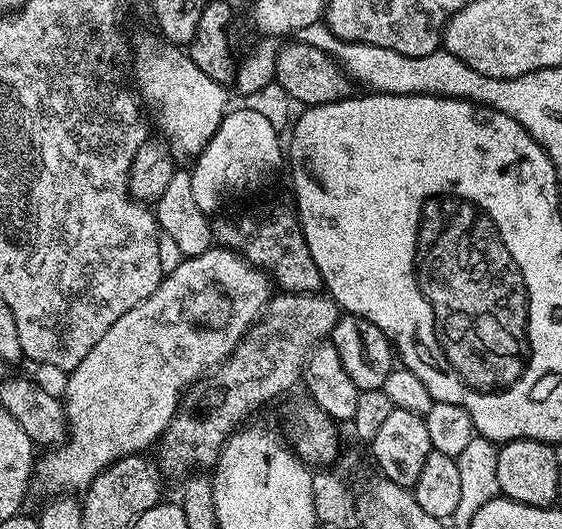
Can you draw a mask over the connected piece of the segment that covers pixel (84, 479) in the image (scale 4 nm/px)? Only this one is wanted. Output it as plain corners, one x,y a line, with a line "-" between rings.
213,245
205,253
184,258
182,263
177,265
172,272
164,274
158,289
148,299
141,301
141,305
129,309
129,313
117,317
117,321
113,321
113,326
105,332
105,337
101,337
101,341
97,341
97,345
93,345
93,349
89,349
89,353
85,353
85,357
81,360
81,365
77,365
66,376
67,388
61,391
61,402
63,412
67,415
67,436
65,441
60,442
54,449
44,450
38,456
33,468
33,475
37,483
40,483
45,490
51,491
47,493
79,493
86,489
106,467
113,465
118,459
124,459
126,455
138,455
154,448
159,440
162,439
167,426
179,414
181,410
179,402
183,399
183,390
194,379
200,378
199,380
202,380
204,376
214,371
220,363
224,363
230,357
233,349
237,349
237,345
243,340
243,336
247,334
247,330
254,323
259,322
260,315
267,310
267,305
272,298
273,280
271,276
266,271
261,270
260,267
254,267
253,264
244,261
236,251
231,251
227,247

